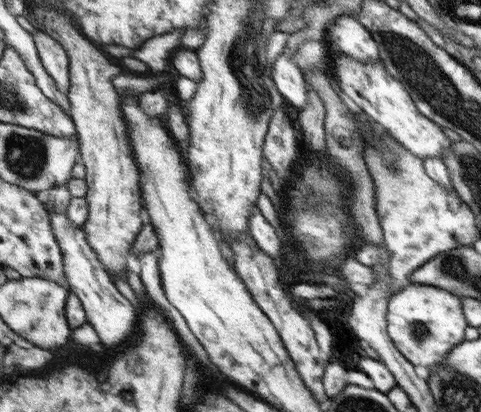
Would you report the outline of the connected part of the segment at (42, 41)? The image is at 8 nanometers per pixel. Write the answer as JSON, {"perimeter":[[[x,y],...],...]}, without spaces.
{"perimeter":[[[33,29],[33,33],[46,70],[59,83],[59,89],[69,95],[72,87],[70,53],[57,38],[45,31]]]}

